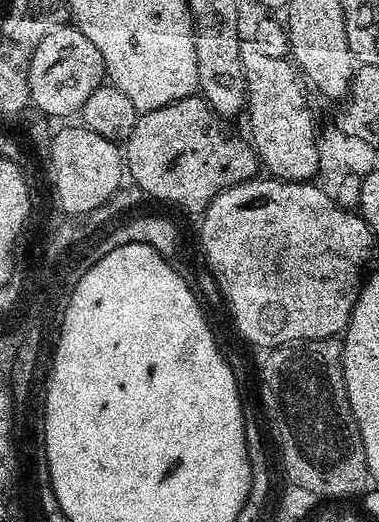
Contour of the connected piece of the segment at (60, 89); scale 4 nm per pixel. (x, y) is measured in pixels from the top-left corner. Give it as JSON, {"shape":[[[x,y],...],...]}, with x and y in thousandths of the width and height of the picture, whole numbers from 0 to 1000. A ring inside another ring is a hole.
{"shape":[[[177,46],[127,61],[127,69],[106,77],[106,92],[95,92],[95,102],[84,105],[84,123],[74,130],[79,193],[90,211],[113,211],[132,226],[185,230],[193,228],[185,226],[193,218],[198,224],[214,213],[222,192],[232,192],[232,184],[243,184],[243,176],[253,176],[253,169],[272,163],[277,149],[280,125],[253,84],[243,84],[243,77],[232,77],[232,69],[222,69],[222,61],[211,61],[203,50]]]}

